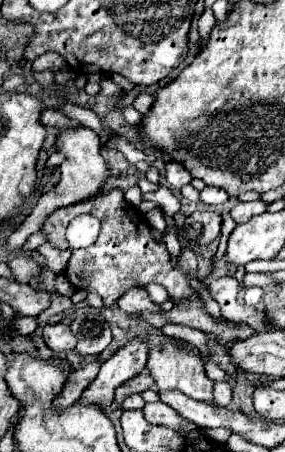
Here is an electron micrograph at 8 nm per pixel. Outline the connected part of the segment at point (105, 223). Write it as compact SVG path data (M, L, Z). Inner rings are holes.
M114 188L110 192L100 192L82 202L54 210L44 220L40 232L58 250L68 250L66 226L78 214L92 214L92 216L100 218L102 232L98 236L98 242L94 242L92 246L72 250L72 256L66 264L64 274L74 288L84 290L88 294L90 292L100 294L104 300L104 306L110 310L118 310L118 298L124 292L128 292L130 288L144 288L150 282L164 286L172 300L190 300L190 298L200 300L200 292L196 292L188 282L190 278L196 278L196 270L198 270L198 256L194 254L194 250L182 248L180 258L174 264L166 246L152 236L150 224L146 222L144 214L138 212L134 206L130 206L124 200L122 188ZM70 278L74 278L74 280L70 280Z

